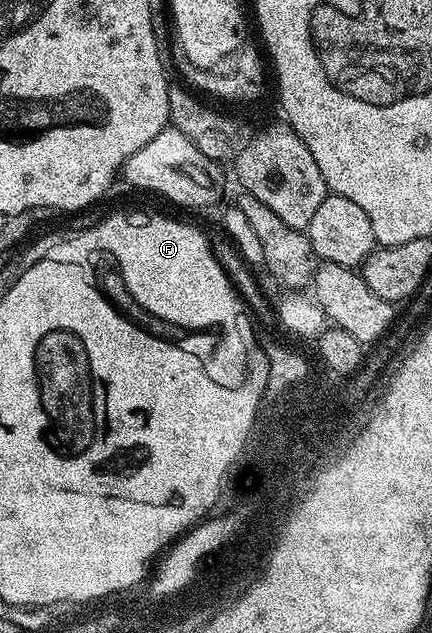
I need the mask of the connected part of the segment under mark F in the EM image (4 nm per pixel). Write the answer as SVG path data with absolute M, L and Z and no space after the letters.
M116 213L74 235L58 241L51 240L45 259L85 268L89 257L96 251L107 252L116 261L115 266L128 286L130 296L153 316L174 323L187 331L200 331L196 329L208 327L232 329L239 324L237 321L242 311L244 312L244 301L224 273L223 267L216 261L209 236L206 237L198 228L168 217L158 217L140 224L128 213Z

